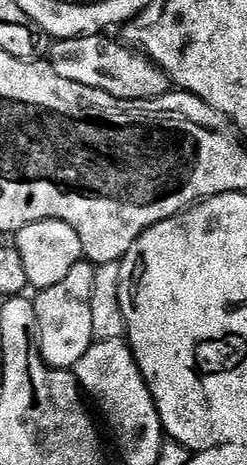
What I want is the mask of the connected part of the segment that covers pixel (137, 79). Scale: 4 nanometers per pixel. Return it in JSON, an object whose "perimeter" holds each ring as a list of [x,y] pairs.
{"perimeter":[[[111,35],[56,40],[49,50],[49,64],[61,79],[70,79],[72,83],[105,91],[122,101],[154,102],[154,97],[169,89],[167,75],[150,57],[127,45],[114,41]]]}

